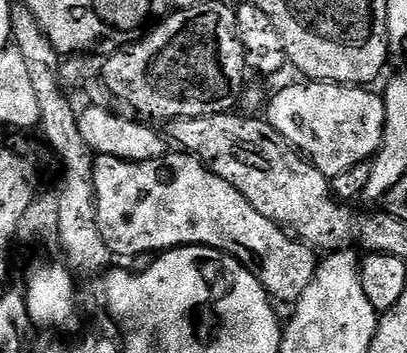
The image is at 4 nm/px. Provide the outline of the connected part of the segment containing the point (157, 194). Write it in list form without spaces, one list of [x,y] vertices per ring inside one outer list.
[[[181,150],[167,160],[152,158],[148,162],[128,162],[111,156],[98,156],[94,162],[94,201],[100,238],[108,242],[115,257],[129,258],[145,252],[161,254],[171,248],[215,248],[236,258],[266,288],[275,301],[293,305],[308,290],[320,263],[315,249],[295,238],[287,229],[273,224],[264,214],[252,210],[248,198],[224,178],[212,174],[197,158]]]

